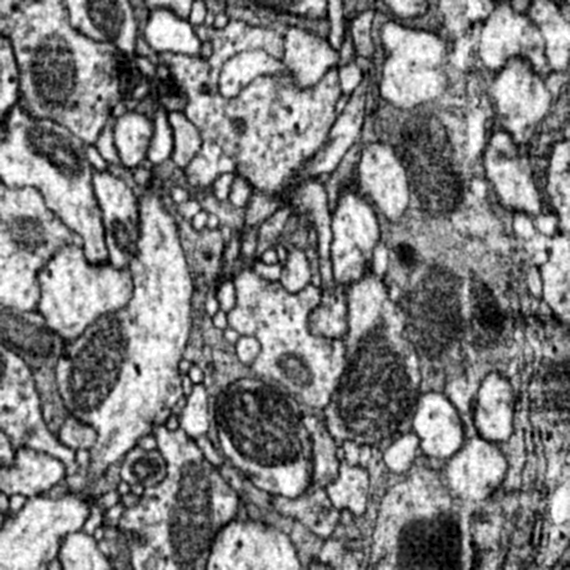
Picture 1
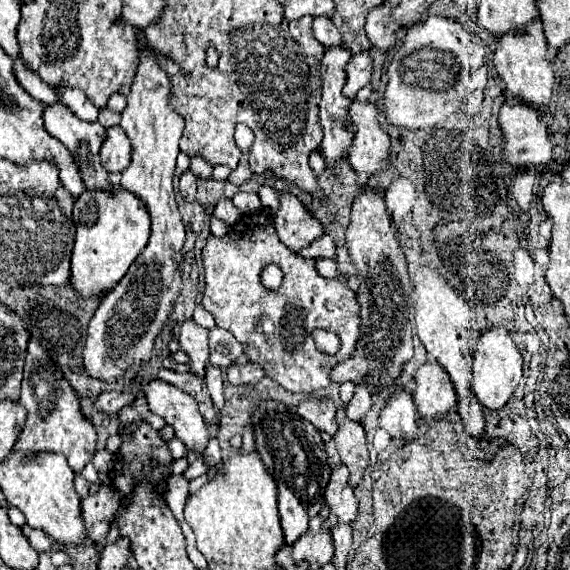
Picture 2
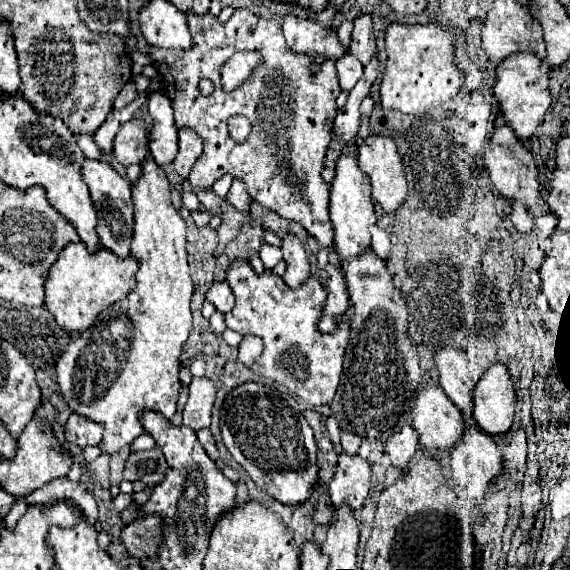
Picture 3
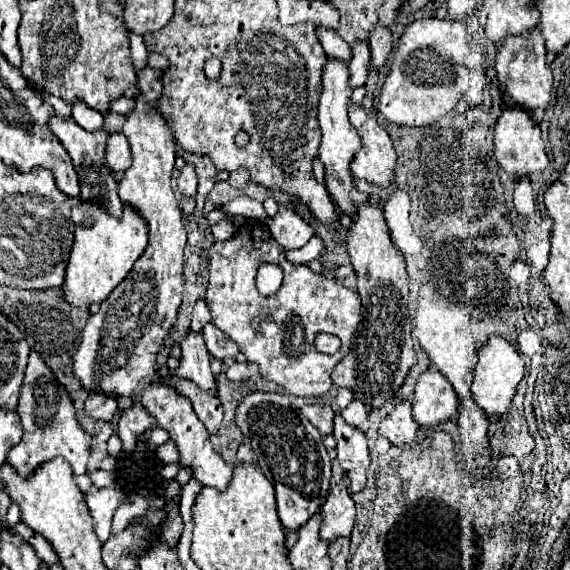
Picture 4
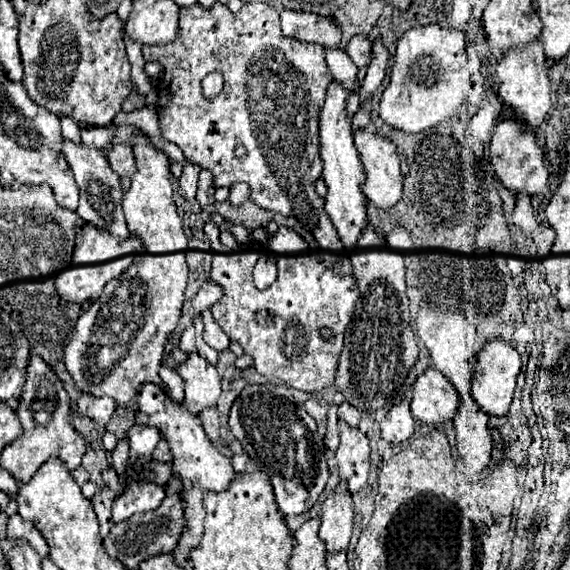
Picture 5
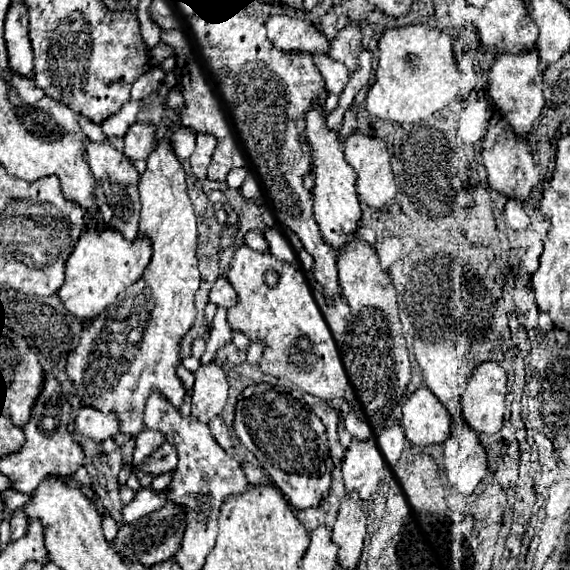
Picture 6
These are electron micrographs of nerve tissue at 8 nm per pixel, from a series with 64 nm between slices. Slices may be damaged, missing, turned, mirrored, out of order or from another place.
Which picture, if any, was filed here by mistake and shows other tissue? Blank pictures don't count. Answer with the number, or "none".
none

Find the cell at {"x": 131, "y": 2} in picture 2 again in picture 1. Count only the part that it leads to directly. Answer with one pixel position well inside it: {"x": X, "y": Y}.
{"x": 166, "y": 34}

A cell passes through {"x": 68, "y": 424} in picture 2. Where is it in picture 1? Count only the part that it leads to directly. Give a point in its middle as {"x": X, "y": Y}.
{"x": 34, "y": 473}

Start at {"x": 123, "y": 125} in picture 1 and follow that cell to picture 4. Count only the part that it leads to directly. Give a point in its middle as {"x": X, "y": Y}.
{"x": 119, "y": 154}

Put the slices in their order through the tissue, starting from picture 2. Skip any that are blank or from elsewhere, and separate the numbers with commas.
2, 4, 5, 6, 3, 1

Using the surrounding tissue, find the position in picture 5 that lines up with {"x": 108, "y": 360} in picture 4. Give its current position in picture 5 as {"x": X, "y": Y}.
{"x": 107, "y": 351}

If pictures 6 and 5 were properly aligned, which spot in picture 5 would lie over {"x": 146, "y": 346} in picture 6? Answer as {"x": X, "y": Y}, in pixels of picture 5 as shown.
{"x": 138, "y": 343}

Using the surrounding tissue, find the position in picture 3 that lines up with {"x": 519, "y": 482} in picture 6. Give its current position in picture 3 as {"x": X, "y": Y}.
{"x": 527, "y": 478}

